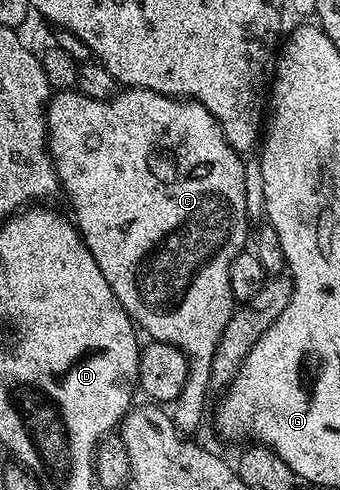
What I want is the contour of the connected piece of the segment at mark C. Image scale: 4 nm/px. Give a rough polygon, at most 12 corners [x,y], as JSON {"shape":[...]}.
{"shape":[[150,89],[48,101],[76,230],[204,419],[241,152]]}

